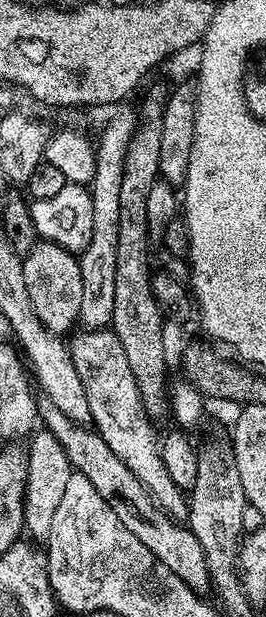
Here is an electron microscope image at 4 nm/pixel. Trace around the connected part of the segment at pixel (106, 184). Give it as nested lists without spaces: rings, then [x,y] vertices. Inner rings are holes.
[[[120,105],[111,112],[108,124],[100,131],[100,143],[95,144],[96,169],[95,176],[89,186],[91,204],[93,206],[93,234],[86,249],[79,254],[82,273],[82,300],[79,306],[79,322],[89,330],[103,330],[111,322],[114,311],[114,274],[117,264],[117,245],[119,228],[119,194],[124,176],[124,162],[130,145],[130,137],[134,137],[138,115],[128,105]]]

